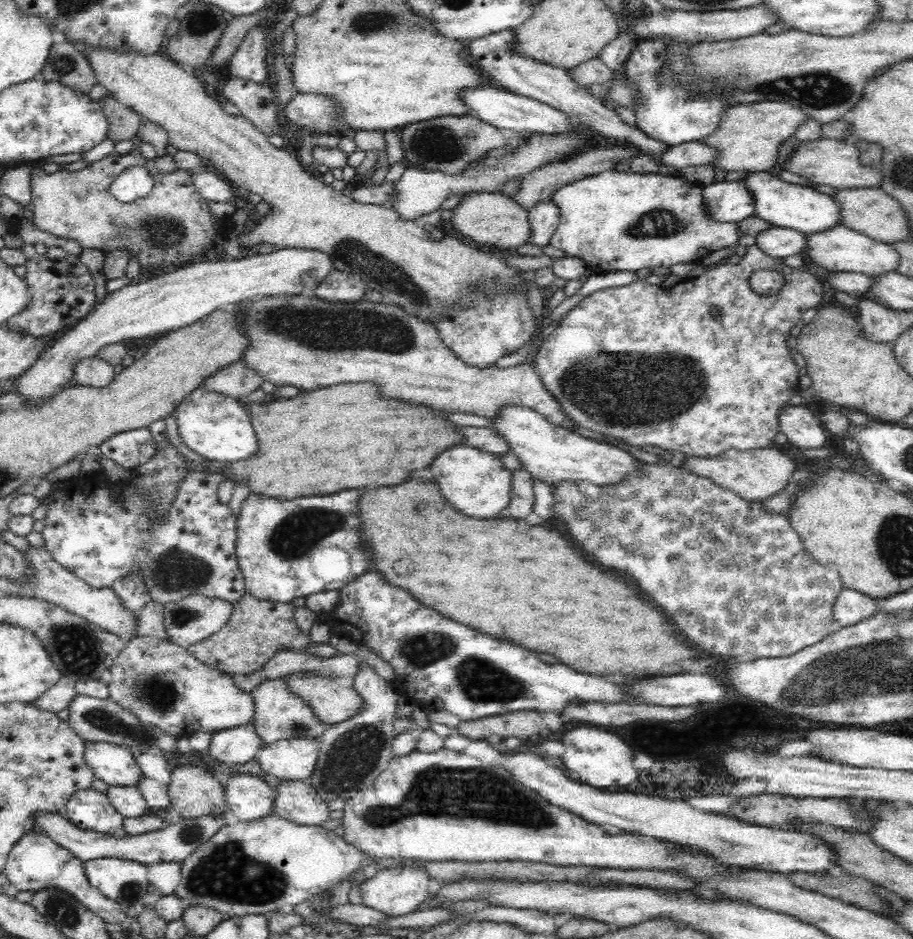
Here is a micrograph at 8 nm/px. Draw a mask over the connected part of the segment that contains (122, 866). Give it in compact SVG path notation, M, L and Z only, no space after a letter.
M103 857L84 863L89 883L106 898L116 901L121 909L138 906L149 888L146 880L148 868L137 861L120 857Z

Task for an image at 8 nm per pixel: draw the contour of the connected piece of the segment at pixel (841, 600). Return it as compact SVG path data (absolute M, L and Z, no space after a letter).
M843 588L834 602L833 617L836 627L847 627L872 616L877 610L877 599L862 592Z

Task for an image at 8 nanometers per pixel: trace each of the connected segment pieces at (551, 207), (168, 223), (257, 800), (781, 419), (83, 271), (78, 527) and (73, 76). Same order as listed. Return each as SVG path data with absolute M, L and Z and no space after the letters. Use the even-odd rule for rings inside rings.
M550 198L539 201L528 211L528 217L529 228L533 234L527 244L538 245L541 248L549 245L559 228L560 217L557 205Z
M138 147L122 155L110 152L103 160L87 165L78 172L67 172L60 168L55 174L45 174L40 169L31 172L31 206L33 224L56 238L76 241L83 249L102 251L104 258L112 251L124 249L128 251L128 260L136 258L141 268L141 276L152 278L163 271L184 267L193 260L207 258L215 246L228 239L233 230L232 222L212 213L209 202L202 198L194 184L192 170L174 169L168 174L162 174L154 160L146 160ZM132 166L142 166L153 176L152 193L144 198L137 198L129 203L120 202L111 195L110 185L116 178Z
M250 773L223 774L226 810L243 823L274 814L274 790L264 779Z
M786 402L778 416L778 428L798 448L820 448L828 442L818 414L802 405Z
M52 247L47 248L43 255L36 254L23 265L26 267L23 279L28 291L28 302L18 314L1 323L14 333L33 337L51 336L66 326L72 327L80 322L95 307L94 279L78 256L71 255L62 248Z
M184 470L184 478L176 486L176 496L170 506L155 516L153 498L147 490L133 488L131 477L112 482L104 471L82 475L55 483L49 494L40 498L39 504L48 508L44 516L42 538L44 548L52 558L68 569L91 588L111 588L114 582L126 577L140 577L152 602L163 606L176 604L192 595L211 600L224 600L227 604L238 604L245 596L245 581L238 568L236 546L236 517L232 509L218 500L218 484L225 480L215 470Z
M68 40L50 46L45 66L38 77L62 83L86 95L89 95L90 89L97 84L89 59Z

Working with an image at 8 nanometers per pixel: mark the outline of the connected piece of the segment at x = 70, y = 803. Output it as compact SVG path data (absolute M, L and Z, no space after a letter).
M91 786L73 792L69 800L66 800L66 806L62 812L72 824L84 830L119 835L123 828L122 815L108 802L104 792L98 792Z

